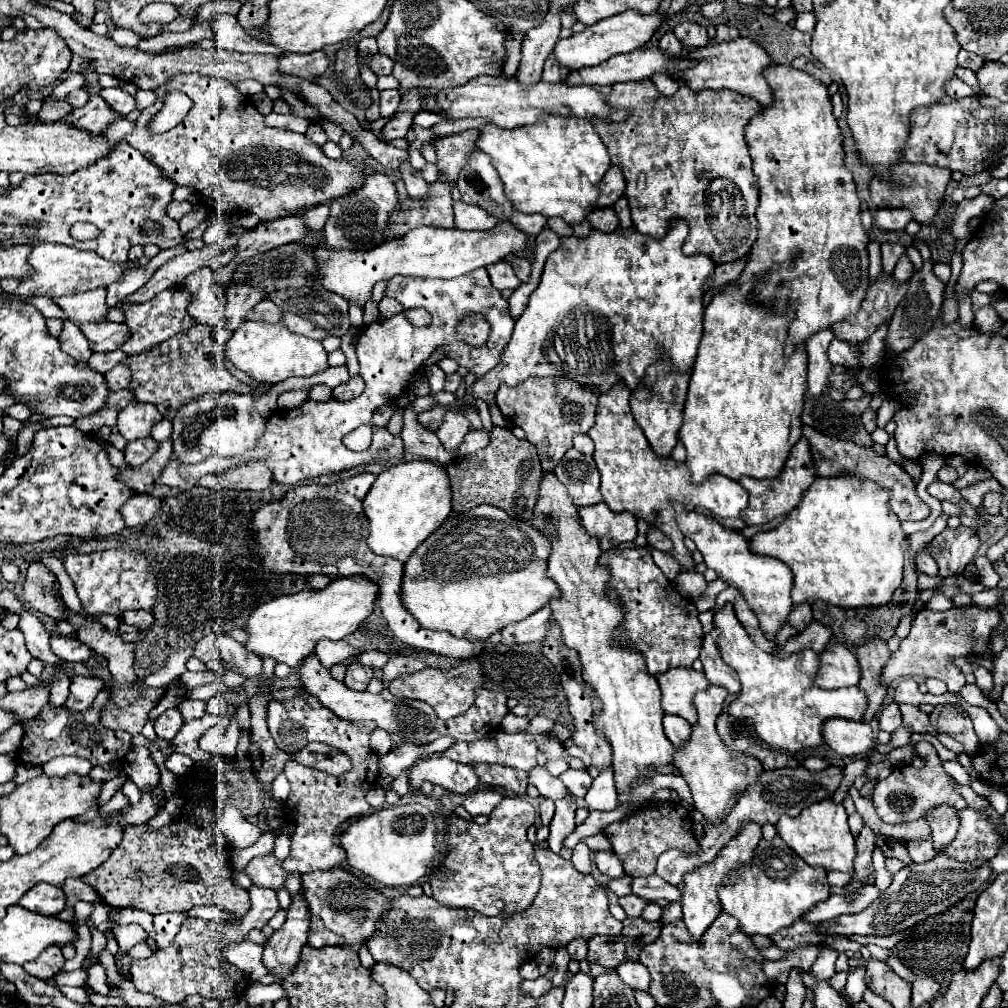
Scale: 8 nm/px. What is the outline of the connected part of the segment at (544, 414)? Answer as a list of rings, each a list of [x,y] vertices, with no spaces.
[[[530,376],[528,380],[520,382],[516,388],[500,386],[496,394],[496,404],[502,416],[520,426],[526,432],[526,440],[536,446],[542,470],[554,470],[558,460],[562,460],[564,452],[572,448],[572,436],[576,432],[588,432],[594,424],[596,408],[598,408],[598,394],[588,392],[588,388],[580,386],[576,380],[570,378],[538,378]]]

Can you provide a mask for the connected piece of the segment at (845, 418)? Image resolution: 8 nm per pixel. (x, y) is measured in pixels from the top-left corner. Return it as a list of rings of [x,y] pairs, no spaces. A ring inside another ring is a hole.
[[[824,390],[820,396],[806,396],[800,418],[804,424],[816,428],[818,432],[870,448],[872,438],[864,430],[861,420],[861,415],[869,407],[870,401],[871,394],[866,393],[858,400],[834,402],[828,390]]]

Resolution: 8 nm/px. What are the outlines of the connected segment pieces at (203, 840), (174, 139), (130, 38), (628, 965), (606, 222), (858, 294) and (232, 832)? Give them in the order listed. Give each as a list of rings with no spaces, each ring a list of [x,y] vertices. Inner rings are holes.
[[[186,814],[160,830],[148,830],[146,824],[126,826],[112,856],[82,880],[112,908],[136,908],[156,916],[164,912],[188,912],[194,906],[220,906],[238,914],[232,920],[236,924],[248,912],[250,896],[248,890],[232,882],[230,846],[226,840],[224,850],[216,832],[222,832],[216,824],[198,826]],[[130,870],[138,870],[138,876],[130,878]]]
[[[194,72],[194,74],[180,74],[180,76],[172,76],[172,80],[168,80],[168,84],[164,84],[164,86],[160,86],[160,88],[154,88],[154,92],[156,92],[156,102],[140,112],[140,116],[138,116],[138,120],[136,120],[136,128],[134,128],[130,134],[126,134],[126,142],[128,142],[132,148],[136,148],[142,156],[146,156],[152,164],[156,164],[168,178],[172,178],[172,182],[176,182],[176,186],[190,186],[190,188],[196,188],[204,198],[210,198],[210,200],[218,202],[217,207],[222,206],[222,212],[220,212],[220,208],[216,209],[219,210],[219,213],[225,213],[225,210],[228,210],[228,212],[242,212],[242,210],[244,210],[244,212],[256,214],[262,222],[268,222],[268,220],[280,218],[286,210],[298,212],[298,210],[306,210],[306,208],[314,208],[314,206],[318,206],[318,204],[324,204],[326,200],[334,200],[334,198],[338,198],[338,196],[350,194],[352,190],[360,188],[362,182],[364,182],[362,172],[360,172],[354,164],[350,164],[348,160],[330,160],[330,158],[324,156],[322,148],[316,146],[314,142],[310,142],[306,136],[296,134],[296,132],[290,132],[290,130],[278,130],[278,128],[266,126],[266,124],[262,122],[262,114],[254,108],[254,104],[252,104],[244,94],[240,94],[234,84],[228,84],[228,80],[216,80],[216,78],[200,76],[200,74],[196,74],[196,72]],[[172,90],[184,92],[184,94],[192,100],[192,108],[190,108],[190,112],[186,114],[186,118],[184,118],[178,126],[174,126],[172,130],[168,130],[168,132],[164,132],[164,134],[152,136],[152,134],[146,130],[146,126],[148,126],[148,122],[154,118],[154,114],[162,108],[164,96],[166,96],[168,92],[172,92]]]
[[[117,27],[115,28],[115,31],[111,38],[115,40],[116,44],[120,46],[130,47],[136,46],[141,39],[141,37],[135,32]]]
[[[624,960],[624,964],[618,964],[618,974],[634,990],[648,990],[650,986],[650,972],[644,968],[644,964],[634,962],[634,960]]]
[[[612,206],[600,208],[600,210],[592,210],[588,214],[588,222],[592,224],[592,228],[596,228],[600,232],[614,232],[618,228],[618,216],[616,216]]]
[[[770,64],[768,70],[764,70],[764,78],[768,80],[770,88],[772,88],[772,104],[764,106],[762,112],[758,112],[756,116],[752,116],[750,124],[746,124],[744,128],[744,136],[746,136],[746,144],[750,148],[750,156],[752,156],[752,168],[754,174],[758,176],[758,184],[760,184],[760,204],[756,210],[756,218],[758,218],[758,240],[754,242],[752,250],[750,250],[750,258],[748,264],[744,266],[744,272],[740,276],[740,284],[748,282],[748,280],[756,280],[756,288],[754,288],[754,298],[766,306],[776,308],[778,312],[788,310],[792,314],[792,322],[790,322],[790,330],[788,330],[788,346],[786,346],[786,356],[792,354],[792,344],[796,342],[804,342],[808,340],[812,334],[830,328],[834,322],[852,316],[854,312],[858,312],[864,296],[866,296],[866,288],[870,284],[868,280],[868,252],[866,252],[866,244],[870,242],[868,232],[864,230],[862,222],[860,222],[860,200],[856,194],[856,186],[854,186],[854,178],[852,172],[846,170],[844,166],[844,148],[842,148],[842,134],[840,128],[836,124],[836,118],[832,114],[832,102],[830,102],[830,94],[826,84],[822,84],[820,80],[812,78],[810,74],[796,70],[792,66],[784,66],[784,64]],[[768,154],[774,154],[772,160],[768,160]]]
[[[228,802],[226,804],[228,808],[224,810],[224,814],[218,818],[218,826],[224,830],[224,834],[228,836],[230,844],[234,848],[246,848],[246,846],[252,846],[258,838],[260,838],[260,828],[250,824],[242,814],[240,810],[232,808],[232,804]]]

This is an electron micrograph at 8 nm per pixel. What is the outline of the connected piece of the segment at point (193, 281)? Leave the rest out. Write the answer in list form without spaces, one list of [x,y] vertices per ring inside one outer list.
[[[203,267],[196,272],[192,272],[186,280],[184,286],[188,292],[192,292],[194,300],[188,308],[190,316],[200,322],[208,324],[212,328],[224,326],[224,304],[226,304],[226,294],[222,288],[216,286],[214,282],[214,270]]]

